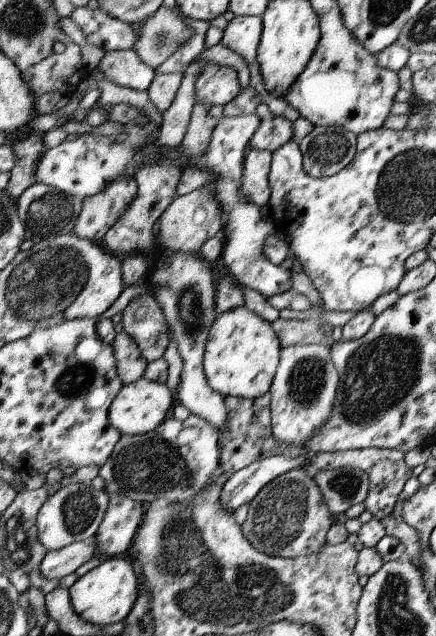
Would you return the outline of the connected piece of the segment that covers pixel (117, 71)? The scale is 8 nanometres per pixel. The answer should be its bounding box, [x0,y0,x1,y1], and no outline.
[95,50,155,92]

